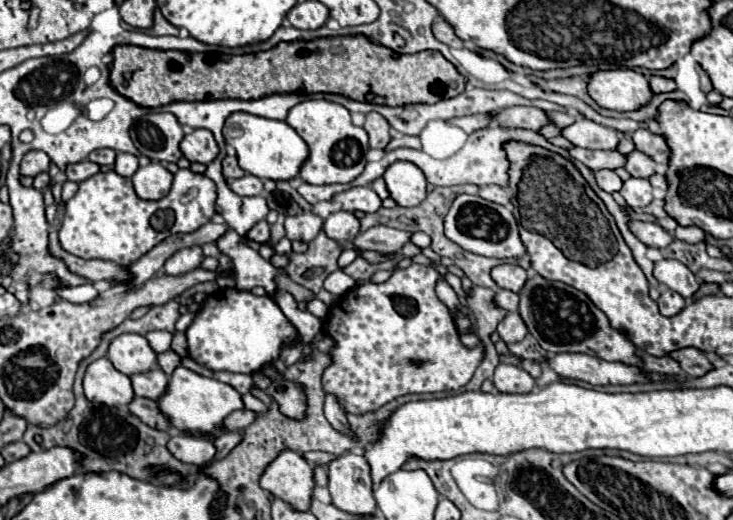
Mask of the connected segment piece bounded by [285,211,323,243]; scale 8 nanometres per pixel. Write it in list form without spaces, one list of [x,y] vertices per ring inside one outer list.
[[[303,211],[301,215],[295,215],[295,217],[285,217],[285,223],[299,223],[301,225],[301,241],[305,241],[305,243],[313,241],[323,227],[323,219],[311,211]]]

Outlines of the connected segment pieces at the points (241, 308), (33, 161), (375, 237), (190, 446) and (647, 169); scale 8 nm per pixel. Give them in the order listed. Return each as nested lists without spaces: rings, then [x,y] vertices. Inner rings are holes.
[[[235,287],[209,295],[197,311],[193,323],[187,327],[189,357],[211,371],[253,375],[275,363],[281,351],[285,347],[293,347],[297,341],[297,327],[289,323],[273,299],[257,297],[251,291],[241,291]]]
[[[29,151],[21,161],[21,175],[37,177],[39,173],[49,171],[49,165],[51,165],[51,159],[45,151]]]
[[[377,225],[377,227],[371,227],[365,233],[359,233],[353,239],[353,247],[357,251],[397,253],[409,241],[411,241],[411,233],[409,231],[399,231],[399,229],[391,229],[391,227],[385,227],[385,225]]]
[[[173,435],[167,443],[169,451],[183,463],[191,465],[207,465],[215,459],[215,445],[209,439],[197,439],[189,435]]]
[[[633,151],[627,155],[627,165],[625,169],[631,173],[631,177],[639,177],[639,179],[651,179],[655,173],[655,161],[649,159],[649,155],[641,153],[641,151]]]

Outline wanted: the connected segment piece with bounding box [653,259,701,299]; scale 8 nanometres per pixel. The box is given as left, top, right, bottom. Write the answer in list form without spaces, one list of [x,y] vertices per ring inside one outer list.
[[[663,259],[655,263],[653,275],[657,281],[665,283],[671,291],[677,291],[685,299],[691,299],[701,287],[695,275],[683,263],[677,263],[673,259]]]

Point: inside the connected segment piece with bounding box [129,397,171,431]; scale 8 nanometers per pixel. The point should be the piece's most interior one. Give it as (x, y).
(148, 411)

